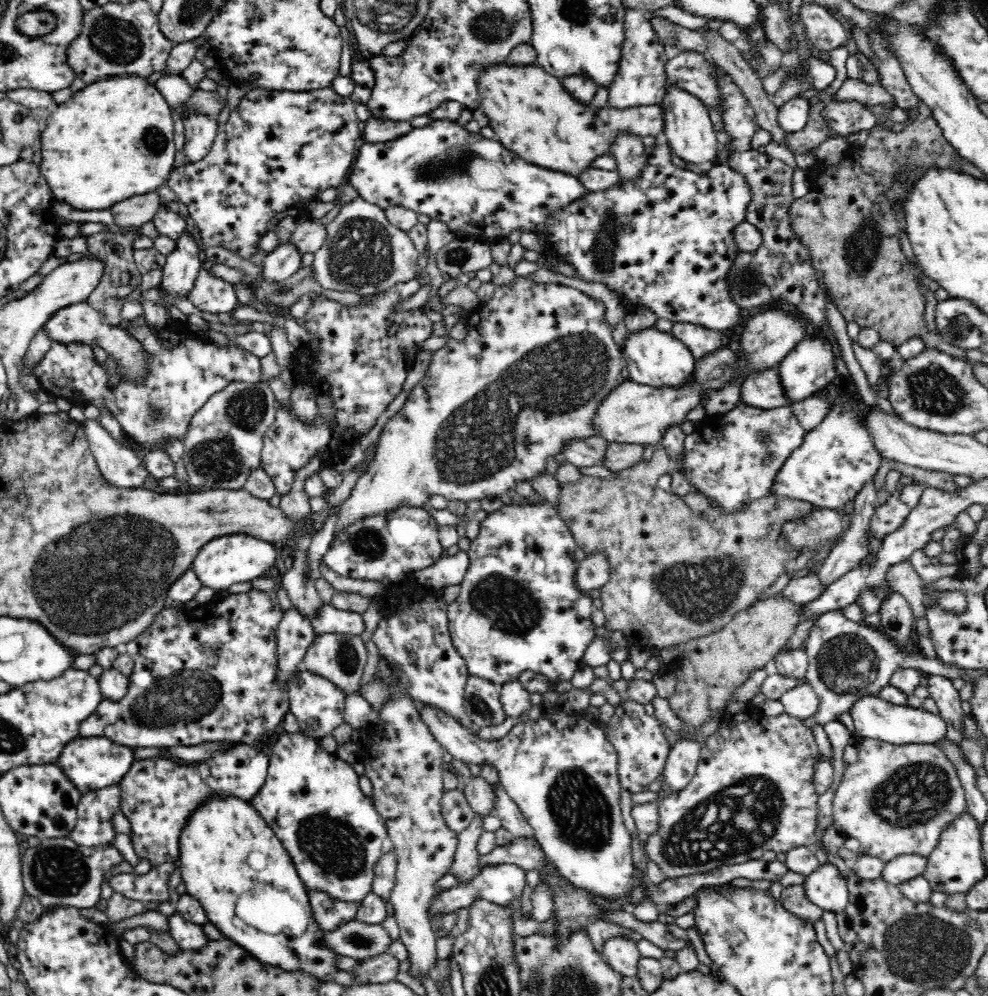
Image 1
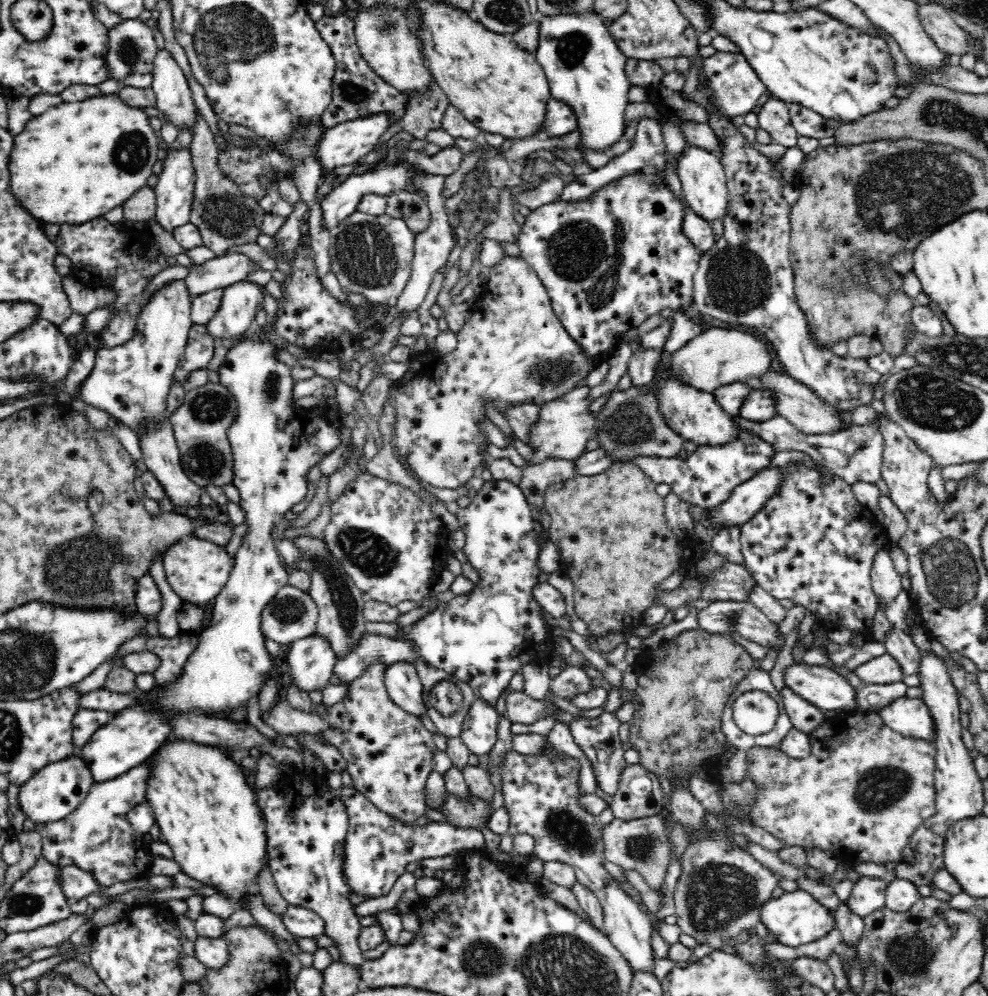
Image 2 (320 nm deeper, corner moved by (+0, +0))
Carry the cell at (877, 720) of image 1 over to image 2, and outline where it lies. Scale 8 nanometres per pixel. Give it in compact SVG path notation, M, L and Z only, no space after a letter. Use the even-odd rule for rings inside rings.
M794 662L784 672L784 685L800 699L827 714L858 712L855 709L857 689L852 688L846 678L826 666Z

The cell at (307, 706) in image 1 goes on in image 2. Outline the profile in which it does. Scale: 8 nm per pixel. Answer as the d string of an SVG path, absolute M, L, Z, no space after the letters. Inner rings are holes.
M316 634L292 643L286 665L294 685L309 693L322 691L330 683L336 658L328 639Z

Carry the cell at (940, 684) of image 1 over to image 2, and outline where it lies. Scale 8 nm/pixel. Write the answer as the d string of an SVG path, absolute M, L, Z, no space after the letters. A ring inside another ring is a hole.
M893 624L884 632L883 639L887 653L901 665L903 675L912 675L919 672L921 654L912 638Z

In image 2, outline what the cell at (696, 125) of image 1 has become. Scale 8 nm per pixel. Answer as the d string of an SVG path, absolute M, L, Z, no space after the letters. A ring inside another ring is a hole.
M690 145L677 156L676 162L683 201L689 207L689 211L706 220L707 224L712 224L716 220L723 221L728 216L730 208L730 191L728 191L726 171L721 160L702 148Z

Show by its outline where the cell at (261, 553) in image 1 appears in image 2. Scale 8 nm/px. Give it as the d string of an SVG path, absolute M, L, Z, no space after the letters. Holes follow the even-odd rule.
M192 535L182 536L172 546L168 546L163 554L162 564L166 580L172 590L182 601L196 604L204 604L216 598L232 570L232 558L228 556L223 546Z

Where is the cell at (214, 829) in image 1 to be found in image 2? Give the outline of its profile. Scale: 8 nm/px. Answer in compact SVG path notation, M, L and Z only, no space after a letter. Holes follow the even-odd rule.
M174 739L166 740L166 743L162 744L158 750L154 750L145 762L146 765L150 765L150 776L148 776L148 782L146 782L145 804L148 804L152 813L154 813L154 820L159 826L160 836L162 840L170 845L174 853L173 859L181 866L183 872L190 878L202 882L203 886L216 886L216 888L219 888L219 893L228 898L240 898L249 889L258 892L256 876L258 876L258 870L264 866L267 859L267 825L263 819L262 811L258 807L255 792L246 782L246 777L249 774L239 765L237 758L228 756L226 752L218 747L196 743L188 739Z

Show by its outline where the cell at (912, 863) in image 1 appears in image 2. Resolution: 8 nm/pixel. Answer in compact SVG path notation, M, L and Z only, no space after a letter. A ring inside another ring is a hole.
M860 877L844 900L850 912L864 918L885 906L886 882L878 878Z

